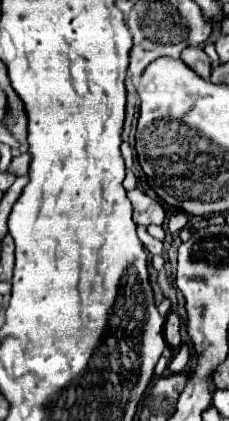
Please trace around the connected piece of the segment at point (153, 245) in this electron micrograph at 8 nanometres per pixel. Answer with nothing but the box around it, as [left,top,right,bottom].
[137,226,163,254]

